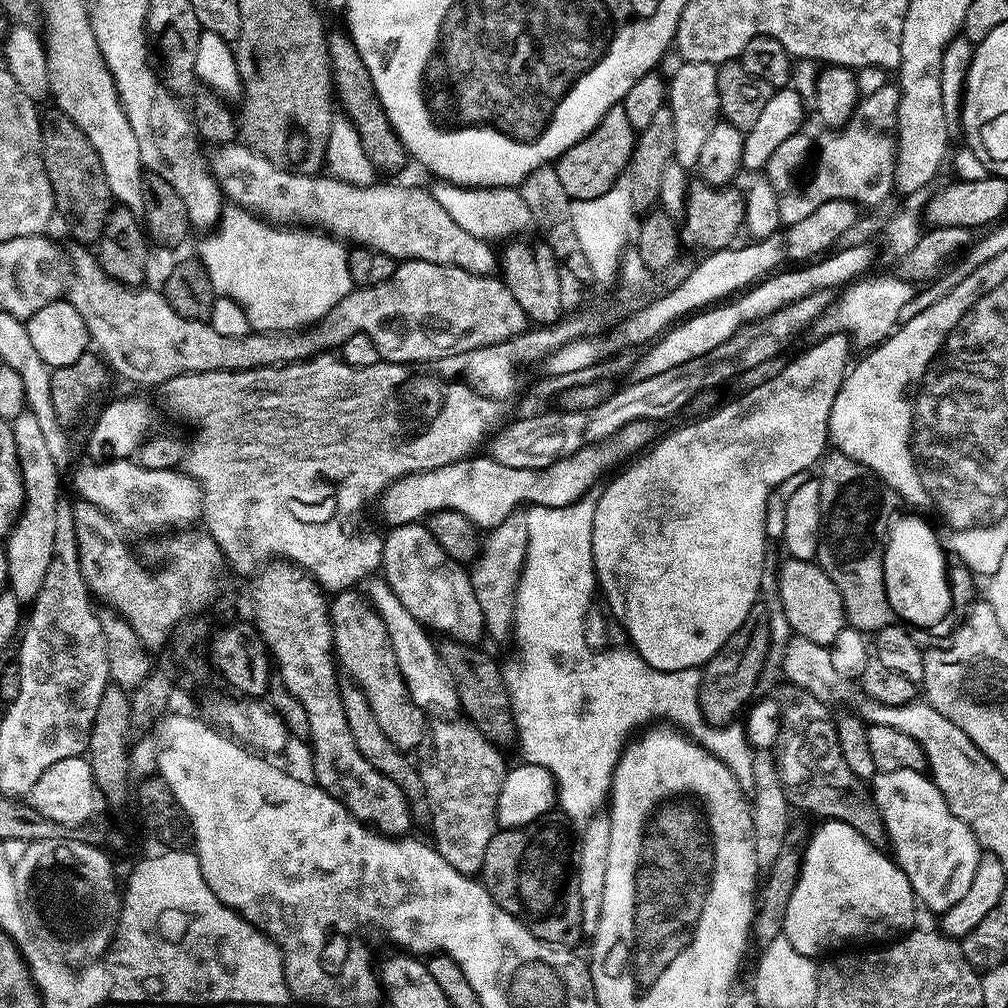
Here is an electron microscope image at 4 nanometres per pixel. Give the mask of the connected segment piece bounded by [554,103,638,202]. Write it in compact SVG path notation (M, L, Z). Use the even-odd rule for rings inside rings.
M623 103L616 104L570 150L566 150L555 161L554 167L558 174L558 179L562 181L562 186L566 194L573 201L593 200L606 190L615 186L616 181L625 175L626 169L632 163L632 154L636 148L638 129L632 125L630 114L624 108Z

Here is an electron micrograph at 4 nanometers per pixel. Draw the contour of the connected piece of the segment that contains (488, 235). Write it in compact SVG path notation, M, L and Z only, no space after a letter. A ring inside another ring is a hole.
M444 182L434 188L434 195L454 221L470 234L481 236L489 242L496 242L499 236L516 238L523 228L534 224L530 206L519 187L496 188L489 186L461 186L456 182Z

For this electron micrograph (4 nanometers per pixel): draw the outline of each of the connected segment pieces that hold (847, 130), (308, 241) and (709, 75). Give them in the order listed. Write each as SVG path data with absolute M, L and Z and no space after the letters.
M889 82L882 86L882 90L863 97L850 119L844 121L842 128L829 131L829 136L818 140L818 147L814 152L816 169L812 172L812 181L797 196L788 194L781 199L781 225L798 222L801 218L806 218L806 214L818 210L822 202L831 200L851 200L860 206L880 206L885 203L884 199L894 192L896 182L896 115L899 113L899 106L899 87Z
M268 222L248 224L240 236L217 236L214 231L200 244L198 259L208 272L213 293L231 296L244 307L248 323L256 330L280 330L284 319L291 312L309 312L312 316L323 317L324 304L332 296L332 272L350 273L348 252L336 248L335 235L326 240L316 240L314 236L284 236L284 232L268 232Z
M684 62L679 66L681 68L673 74L672 80L670 76L666 104L672 108L674 114L674 159L687 170L692 170L700 163L702 146L705 145L706 138L710 138L710 130L714 130L714 126L721 119L717 65Z

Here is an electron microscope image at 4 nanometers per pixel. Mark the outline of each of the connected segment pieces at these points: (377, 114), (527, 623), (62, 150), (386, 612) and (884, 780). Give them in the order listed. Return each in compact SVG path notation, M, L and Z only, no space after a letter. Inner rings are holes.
M331 31L328 35L328 52L331 54L333 85L337 97L344 102L351 120L360 133L360 140L368 150L372 163L377 167L402 166L408 159L408 151L389 122L388 114L377 96L367 64L351 37Z
M581 498L575 504L564 505L561 508L548 508L544 504L537 504L529 507L526 512L526 530L528 531L528 547L524 549L524 568L520 571L520 578L516 581L516 604L512 608L512 631L511 635L516 636L516 652L520 657L503 665L502 673L504 684L508 691L508 698L512 708L513 718L516 720L516 739L520 752L525 761L529 764L538 764L550 770L550 774L556 780L556 804L561 808L574 823L584 826L588 821L597 815L596 811L600 803L605 803L612 786L612 771L616 769L616 763L620 760L620 753L626 747L628 734L638 725L645 725L652 722L655 716L670 716L676 718L681 729L684 729L693 737L701 737L707 727L707 720L700 710L700 668L687 668L686 670L674 670L663 672L647 664L643 658L632 660L631 656L596 656L594 648L591 648L583 640L583 620L593 605L592 595L597 595L598 581L596 578L596 567L592 557L592 523L594 522L595 503L591 499Z
M52 110L49 116L45 115L41 119L40 133L44 139L44 165L56 199L56 212L64 215L72 223L72 232L80 239L77 241L99 241L104 220L113 207L114 199L111 190L108 189L98 150L90 146L90 138L82 134L80 127L66 113L59 110Z
M374 578L367 585L368 598L373 608L378 612L386 626L387 636L390 638L396 661L399 664L399 672L406 682L411 700L426 712L438 710L440 714L452 714L461 707L459 696L455 690L454 679L451 678L440 657L439 649L435 641L431 640L425 625L413 618L404 607L401 599L389 587L387 581L382 578ZM377 579L377 580L376 580ZM454 711L455 712L452 712Z
M877 771L870 781L870 791L885 824L891 855L916 891L917 901L939 914L966 898L982 849L966 822L950 810L936 783L924 772Z

